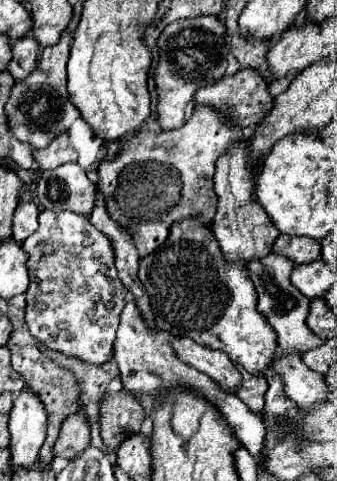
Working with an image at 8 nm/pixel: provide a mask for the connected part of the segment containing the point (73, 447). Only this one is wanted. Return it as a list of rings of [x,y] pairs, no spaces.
[[[82,412],[70,414],[60,426],[60,434],[52,446],[52,454],[72,460],[78,452],[88,448],[88,444],[90,444],[90,426],[86,422],[86,416]]]

